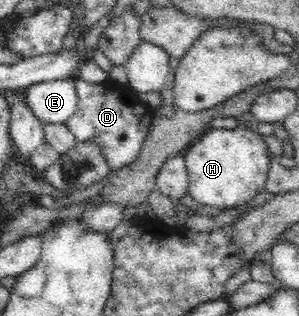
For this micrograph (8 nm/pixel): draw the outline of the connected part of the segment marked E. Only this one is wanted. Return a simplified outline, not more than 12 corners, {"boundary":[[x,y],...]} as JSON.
{"boundary":[[75,78],[31,84],[27,107],[45,124],[75,115]]}

